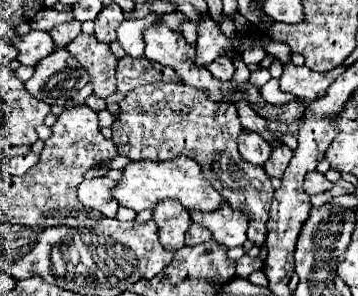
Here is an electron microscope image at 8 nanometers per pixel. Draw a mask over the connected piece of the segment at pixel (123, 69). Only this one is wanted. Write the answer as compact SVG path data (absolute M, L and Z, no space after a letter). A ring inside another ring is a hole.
M125 55L117 61L115 79L117 79L117 91L123 95L147 83L181 83L175 69L157 65L157 61L149 61L145 57L131 57L131 55Z

